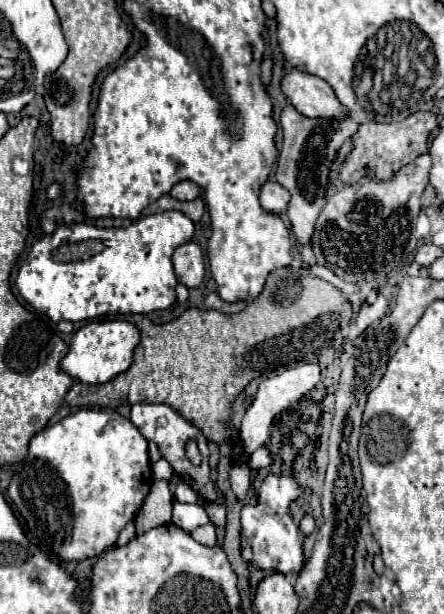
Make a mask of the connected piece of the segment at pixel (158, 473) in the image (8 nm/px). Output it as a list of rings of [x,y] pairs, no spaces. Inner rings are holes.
[[[161,458],[153,464],[153,478],[155,480],[169,480],[171,476],[173,476],[173,468],[165,458]]]

